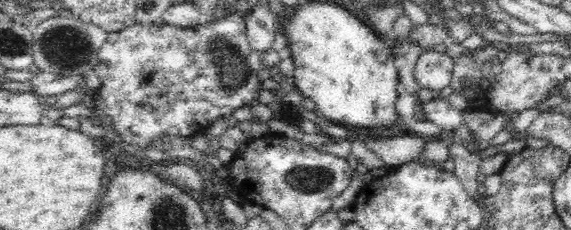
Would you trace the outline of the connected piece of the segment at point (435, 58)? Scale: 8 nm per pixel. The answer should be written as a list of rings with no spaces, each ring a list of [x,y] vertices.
[[[430,49],[419,57],[413,74],[420,88],[440,91],[450,84],[453,68],[453,59],[448,54]]]

